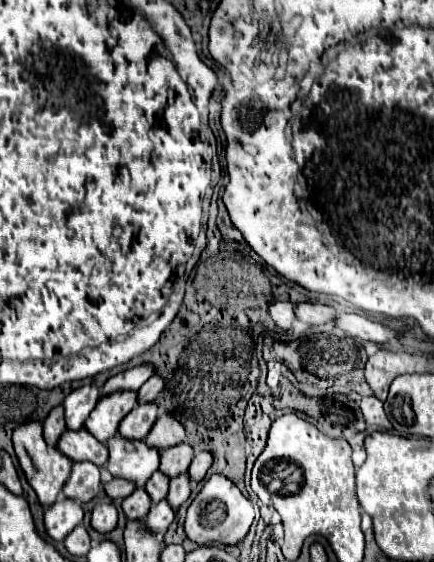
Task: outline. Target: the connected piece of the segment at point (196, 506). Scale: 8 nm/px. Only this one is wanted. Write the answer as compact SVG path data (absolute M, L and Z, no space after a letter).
M213 474L203 490L197 494L197 498L191 502L189 510L187 510L187 518L185 518L185 534L191 542L195 542L197 546L205 546L205 544L213 544L213 542L221 542L221 544L237 544L241 542L251 524L253 524L255 512L251 502L239 492L239 488L225 476L221 474Z

